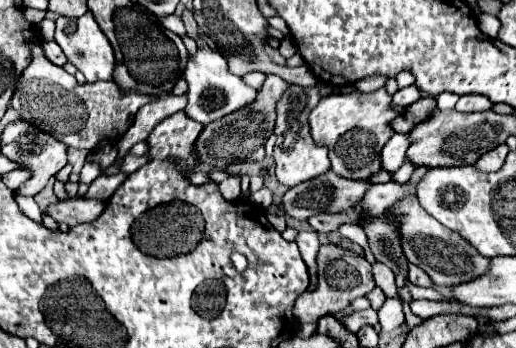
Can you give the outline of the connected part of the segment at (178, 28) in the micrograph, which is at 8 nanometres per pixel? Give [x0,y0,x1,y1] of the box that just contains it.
[161,16,187,38]

